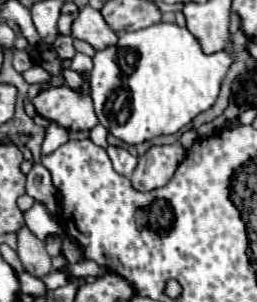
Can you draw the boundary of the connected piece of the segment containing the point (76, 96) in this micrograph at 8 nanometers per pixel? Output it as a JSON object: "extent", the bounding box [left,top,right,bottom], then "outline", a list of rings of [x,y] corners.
{"extent":[31,76,99,130],"outline":[[[83,76],[83,86],[73,90],[67,84],[43,88],[31,102],[35,112],[67,130],[91,130],[99,124],[89,96],[89,82]]]}

